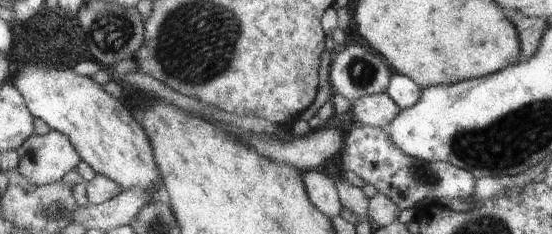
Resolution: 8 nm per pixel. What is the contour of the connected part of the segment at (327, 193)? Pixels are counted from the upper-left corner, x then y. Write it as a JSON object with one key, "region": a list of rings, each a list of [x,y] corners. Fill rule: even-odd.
{"region":[[[315,170],[301,173],[301,179],[309,201],[325,216],[340,216],[342,207],[337,197],[332,179]]]}

